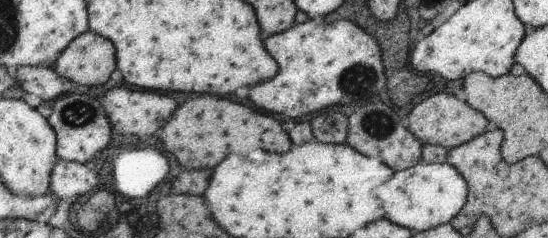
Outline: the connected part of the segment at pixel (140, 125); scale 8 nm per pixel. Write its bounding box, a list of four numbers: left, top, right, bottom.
[99,87,176,138]

